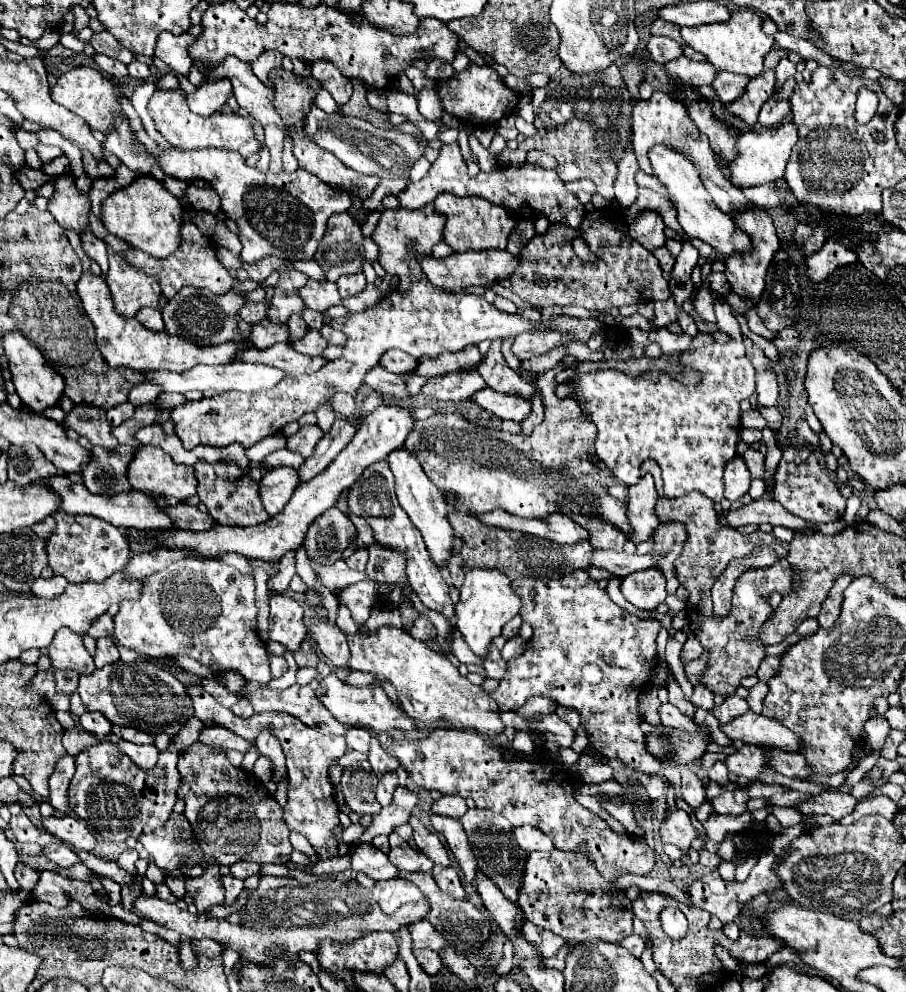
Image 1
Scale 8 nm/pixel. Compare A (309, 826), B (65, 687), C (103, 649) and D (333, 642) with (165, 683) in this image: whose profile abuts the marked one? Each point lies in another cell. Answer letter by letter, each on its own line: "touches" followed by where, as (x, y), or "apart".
A: touches (191, 700)
B: touches (78, 683)
C: touches (107, 665)
D: apart

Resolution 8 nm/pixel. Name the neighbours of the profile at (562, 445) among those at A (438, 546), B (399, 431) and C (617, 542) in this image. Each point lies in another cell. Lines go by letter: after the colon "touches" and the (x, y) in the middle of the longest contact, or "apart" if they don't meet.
A: touches (427, 475)
B: touches (409, 433)
C: touches (603, 522)

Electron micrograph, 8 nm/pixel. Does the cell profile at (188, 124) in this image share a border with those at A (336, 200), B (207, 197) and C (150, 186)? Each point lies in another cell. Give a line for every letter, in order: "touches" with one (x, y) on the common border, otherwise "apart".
A: touches (211, 147)
B: apart
C: apart

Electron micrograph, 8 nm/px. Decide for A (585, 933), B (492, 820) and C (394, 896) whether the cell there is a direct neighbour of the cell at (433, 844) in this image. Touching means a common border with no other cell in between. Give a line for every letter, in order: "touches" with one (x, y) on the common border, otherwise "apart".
A: apart
B: apart
C: apart

